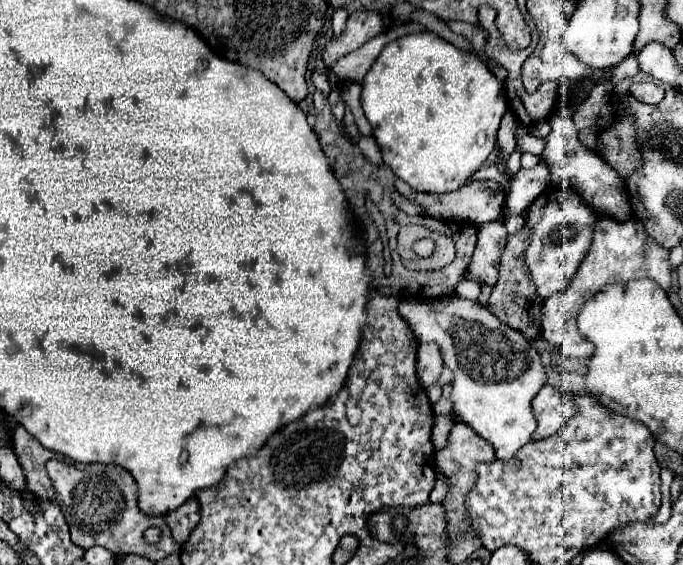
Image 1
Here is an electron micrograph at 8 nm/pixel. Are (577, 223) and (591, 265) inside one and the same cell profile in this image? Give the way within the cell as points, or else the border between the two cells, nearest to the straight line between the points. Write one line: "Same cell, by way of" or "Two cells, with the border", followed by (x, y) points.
Two cells, with the border (544, 300), (550, 299), (553, 295), (563, 291), (571, 282), (572, 276), (579, 269), (581, 261), (591, 246), (592, 232), (595, 228), (597, 215)

